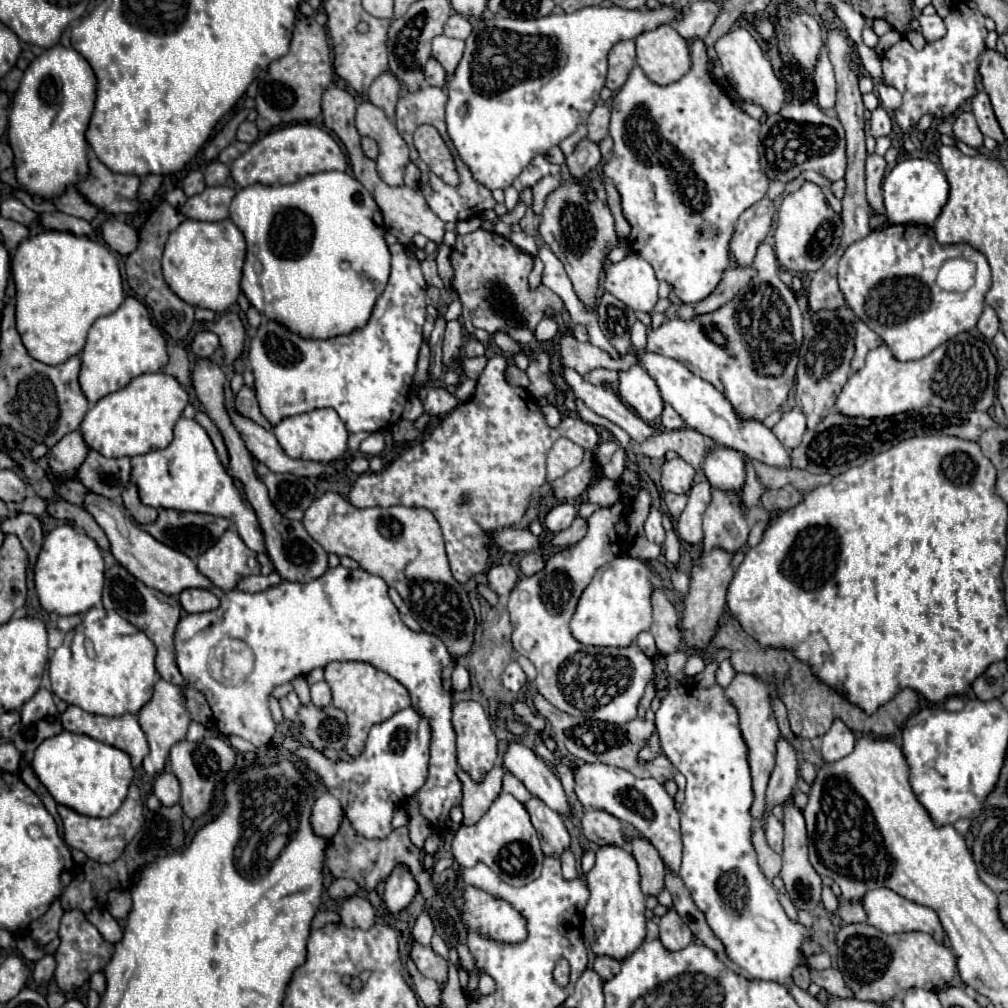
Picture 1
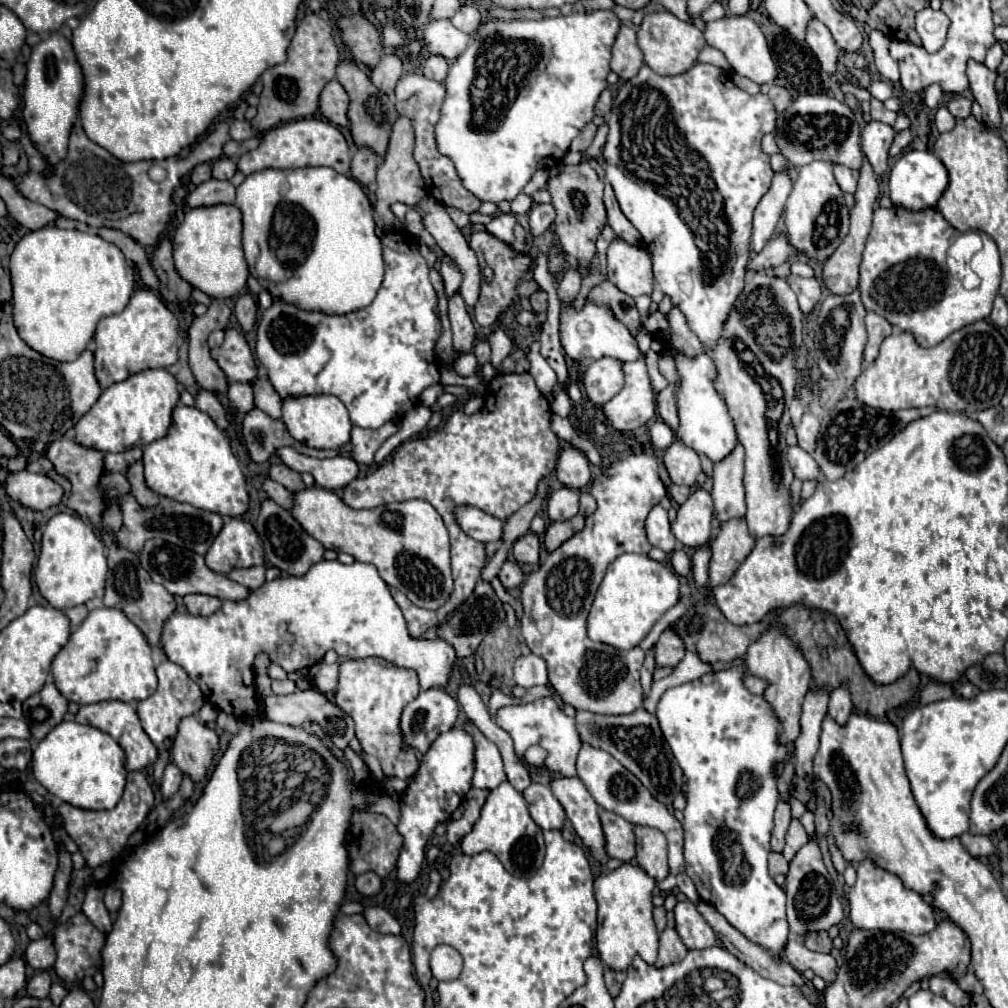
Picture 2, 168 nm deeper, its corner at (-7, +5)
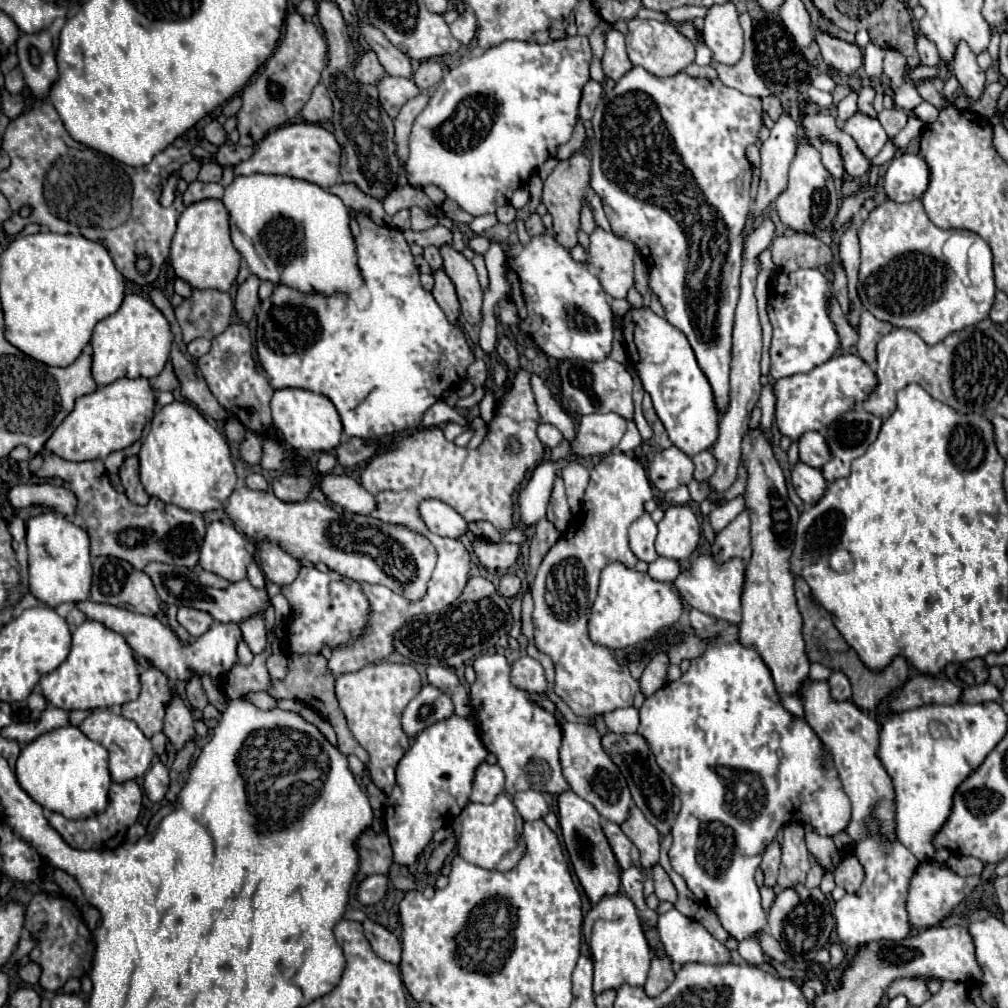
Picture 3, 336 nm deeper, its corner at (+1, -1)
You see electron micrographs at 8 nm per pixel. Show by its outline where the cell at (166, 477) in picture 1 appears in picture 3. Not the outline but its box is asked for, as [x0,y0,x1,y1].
[138,402,236,514]

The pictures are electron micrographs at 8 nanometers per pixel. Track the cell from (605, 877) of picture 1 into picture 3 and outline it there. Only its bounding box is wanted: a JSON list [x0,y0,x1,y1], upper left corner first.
[584,890,650,994]

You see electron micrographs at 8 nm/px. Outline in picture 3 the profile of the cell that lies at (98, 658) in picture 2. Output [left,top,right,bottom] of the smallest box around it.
[40,620,140,710]

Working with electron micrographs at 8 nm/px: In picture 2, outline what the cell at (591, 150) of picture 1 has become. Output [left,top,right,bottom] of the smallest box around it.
[570,124,596,152]

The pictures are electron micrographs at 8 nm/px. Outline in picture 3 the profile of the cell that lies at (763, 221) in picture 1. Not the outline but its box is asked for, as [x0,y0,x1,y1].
[752,112,798,216]

